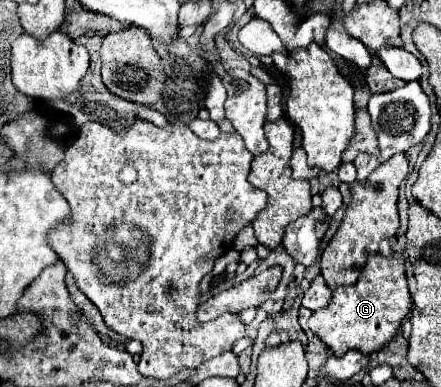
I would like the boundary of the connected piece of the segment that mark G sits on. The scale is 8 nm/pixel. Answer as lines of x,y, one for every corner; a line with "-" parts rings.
369,254
357,282
353,286
337,286
331,302
313,312
309,318
309,328
333,350
335,356
343,356
347,350
373,354
395,336
395,332
401,328
399,322
411,312
411,306
413,300
407,288
403,254

